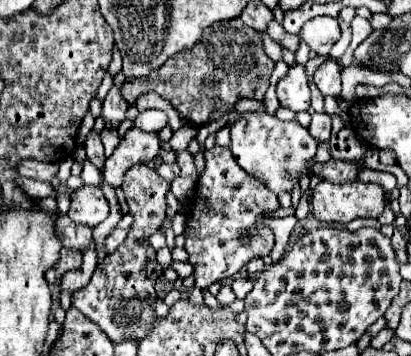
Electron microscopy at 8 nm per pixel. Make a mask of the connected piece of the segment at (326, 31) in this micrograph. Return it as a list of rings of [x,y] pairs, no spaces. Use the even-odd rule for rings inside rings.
[[[317,16],[313,20],[309,20],[301,32],[299,32],[301,40],[305,40],[305,44],[315,52],[315,54],[323,54],[327,56],[331,46],[339,40],[341,36],[341,28],[337,24],[335,18],[329,16]]]

